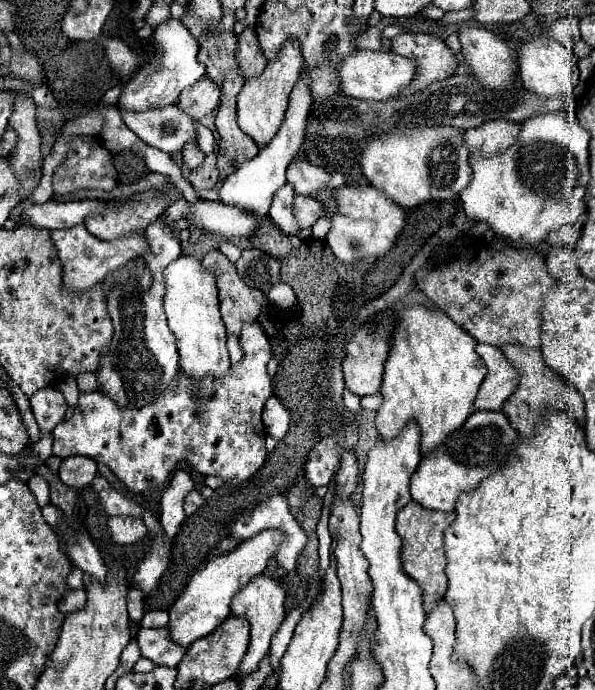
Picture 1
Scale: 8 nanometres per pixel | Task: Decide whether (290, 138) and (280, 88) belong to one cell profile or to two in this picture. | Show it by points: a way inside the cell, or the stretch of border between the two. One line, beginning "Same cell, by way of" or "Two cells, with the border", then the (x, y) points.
Two cells, with the border (264, 147), (273, 140), (277, 131), (279, 131), (280, 124), (283, 122), (285, 111), (288, 107), (289, 95), (297, 84), (301, 70)

